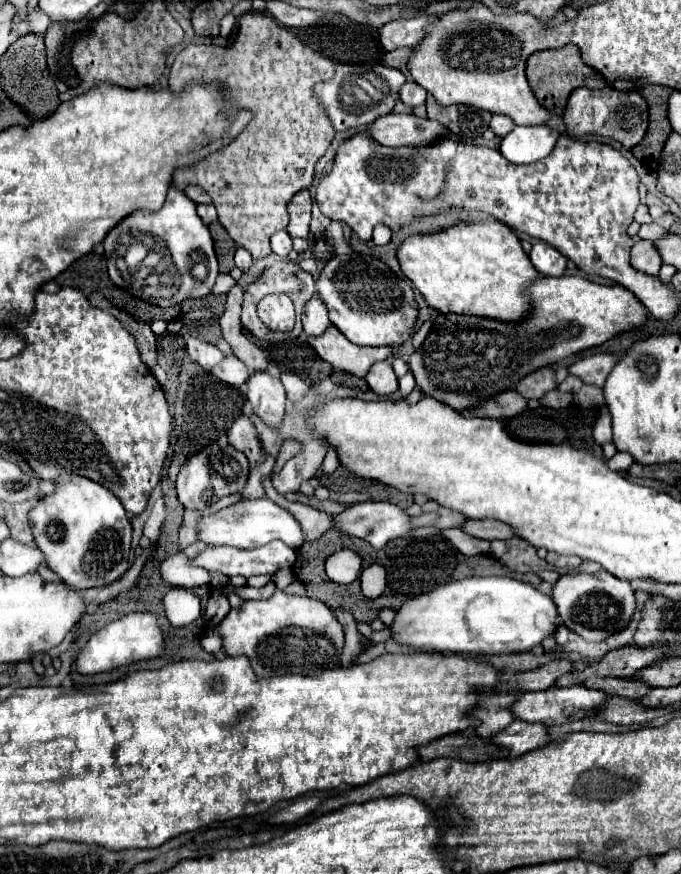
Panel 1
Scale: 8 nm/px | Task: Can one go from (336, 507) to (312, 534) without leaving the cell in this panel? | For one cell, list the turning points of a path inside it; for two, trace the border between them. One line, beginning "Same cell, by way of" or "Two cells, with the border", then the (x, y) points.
Two cells, with the border (285, 495), (285, 497), (289, 501), (298, 501), (307, 504), (308, 506), (315, 508), (316, 510), (327, 512), (331, 515), (335, 515)

